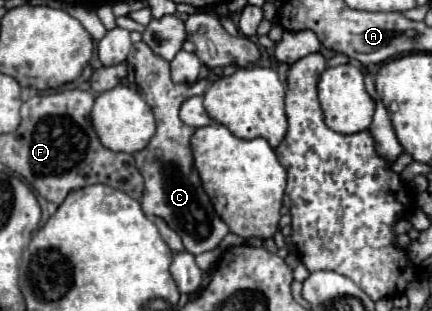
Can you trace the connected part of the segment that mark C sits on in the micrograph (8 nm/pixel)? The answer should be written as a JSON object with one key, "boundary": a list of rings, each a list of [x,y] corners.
{"boundary":[[[140,41],[132,45],[128,55],[128,63],[136,71],[136,85],[142,91],[142,97],[152,107],[156,117],[156,135],[150,145],[138,153],[134,153],[138,171],[144,177],[144,195],[142,195],[142,211],[148,217],[160,217],[170,229],[174,229],[186,247],[188,253],[200,255],[220,245],[220,241],[228,235],[228,225],[216,215],[210,197],[206,195],[200,175],[194,167],[192,157],[192,135],[194,127],[184,125],[180,121],[180,107],[188,97],[202,95],[208,87],[208,79],[200,79],[196,83],[174,83],[170,79],[170,65],[162,57],[154,55],[150,47]]]}

